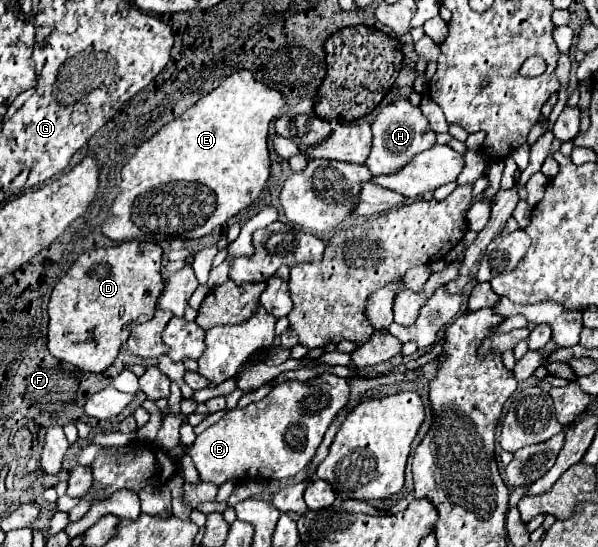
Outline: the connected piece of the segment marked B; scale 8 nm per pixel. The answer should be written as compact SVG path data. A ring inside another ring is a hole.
M322 372L320 376L306 382L290 380L290 382L276 384L266 398L262 398L260 402L248 404L246 408L236 408L226 412L222 420L206 428L196 438L194 446L190 448L190 456L200 474L200 480L222 486L224 482L248 480L250 476L264 478L264 480L282 480L298 474L298 470L302 470L312 460L330 422L348 404L348 398L350 398L348 380L338 378L332 372Z

